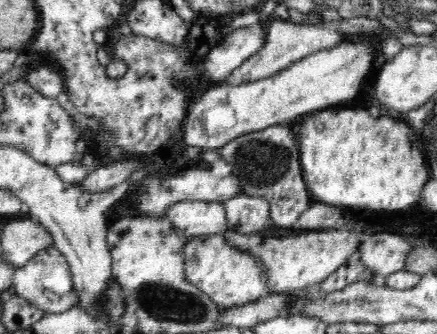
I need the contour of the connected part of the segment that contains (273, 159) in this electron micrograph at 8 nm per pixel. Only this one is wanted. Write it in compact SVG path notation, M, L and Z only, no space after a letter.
M286 123L272 125L237 136L214 151L233 167L232 173L239 177L240 191L243 194L263 198L269 203L269 219L275 227L281 229L295 227L301 213L313 203L313 197L309 195L303 179L299 146L293 130L295 129Z

